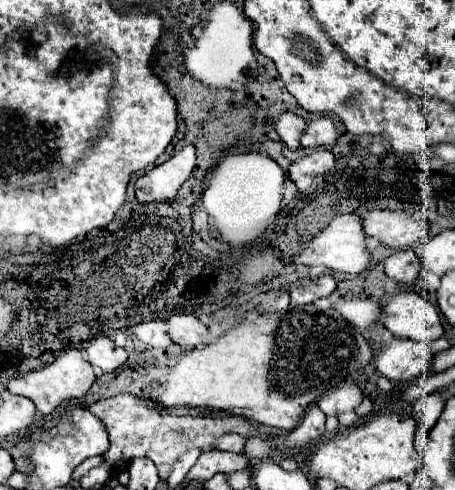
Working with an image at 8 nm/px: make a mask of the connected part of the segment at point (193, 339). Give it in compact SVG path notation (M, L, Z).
M171 314L167 320L167 334L175 344L181 344L185 348L197 348L203 344L209 344L207 328L193 316L193 314Z

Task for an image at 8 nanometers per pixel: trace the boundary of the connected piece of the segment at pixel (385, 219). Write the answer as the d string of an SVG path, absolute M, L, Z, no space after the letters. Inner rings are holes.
M371 210L361 216L365 234L389 248L409 248L427 234L425 220L413 220L401 210Z

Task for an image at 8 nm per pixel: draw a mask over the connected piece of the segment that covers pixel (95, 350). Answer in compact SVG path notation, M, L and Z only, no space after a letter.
M107 336L93 338L87 346L87 356L89 356L89 362L103 372L113 372L127 360L127 352Z

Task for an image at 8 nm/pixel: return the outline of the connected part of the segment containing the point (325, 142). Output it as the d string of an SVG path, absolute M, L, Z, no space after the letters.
M319 116L307 122L307 130L301 136L301 146L329 146L337 142L337 132L329 116Z

